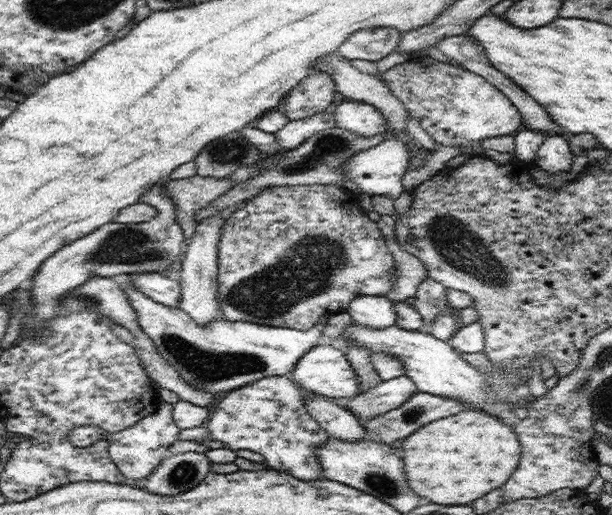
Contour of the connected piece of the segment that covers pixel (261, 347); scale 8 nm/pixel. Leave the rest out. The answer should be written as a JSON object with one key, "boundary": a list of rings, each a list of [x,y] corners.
{"boundary":[[[130,280],[122,286],[122,290],[134,308],[138,326],[151,338],[162,358],[182,375],[182,379],[190,382],[190,387],[216,397],[268,376],[282,376],[292,372],[300,358],[318,344],[318,338],[328,322],[328,318],[323,317],[308,330],[224,319],[214,320],[208,326],[198,326],[184,310],[148,298]]]}

